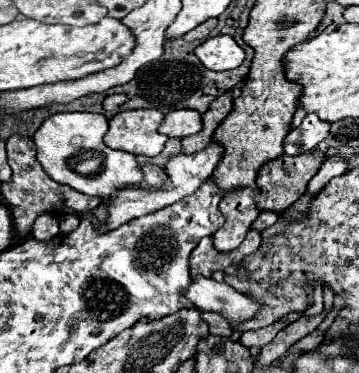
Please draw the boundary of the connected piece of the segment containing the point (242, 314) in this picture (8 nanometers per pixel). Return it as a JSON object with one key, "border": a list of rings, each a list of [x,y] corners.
{"border":[[[207,277],[193,279],[191,285],[187,287],[185,295],[187,295],[187,299],[193,301],[193,305],[199,311],[215,311],[221,317],[225,317],[231,325],[257,317],[257,313],[261,309],[261,303],[235,291],[225,281],[217,283]]]}

